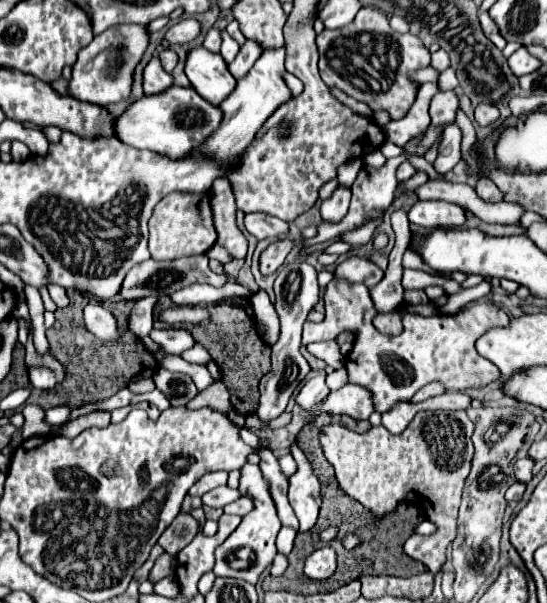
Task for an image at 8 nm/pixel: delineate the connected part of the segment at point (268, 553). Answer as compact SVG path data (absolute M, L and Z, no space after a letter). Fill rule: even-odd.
M246 463L240 469L240 485L238 491L242 495L248 495L254 501L254 509L242 517L240 525L230 533L230 537L216 549L216 565L214 573L216 577L234 577L234 579L244 579L250 583L256 583L262 569L272 563L276 557L276 535L280 531L280 521L276 517L274 501L270 501L270 493L266 489L266 479L262 477L258 465Z

